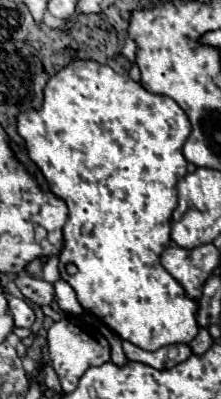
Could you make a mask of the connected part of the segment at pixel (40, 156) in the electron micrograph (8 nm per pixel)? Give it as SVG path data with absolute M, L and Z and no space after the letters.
M93 59L71 61L69 65L65 65L65 69L61 69L61 73L57 73L49 79L49 85L45 85L45 99L43 99L41 109L33 109L33 113L17 115L17 133L25 139L27 155L39 167L43 177L47 179L49 191L55 197L63 199L69 209L69 219L63 227L63 249L59 255L59 273L61 273L61 279L67 281L75 289L77 299L83 305L83 309L93 313L95 317L99 317L103 323L107 323L121 339L131 341L133 345L147 349L147 351L155 351L155 349L161 349L161 347L173 345L173 343L189 343L199 331L197 321L195 321L197 301L191 301L185 295L183 287L159 263L159 255L171 243L169 231L171 231L171 213L177 207L177 181L181 177L185 177L185 173L187 173L187 159L183 157L181 149L191 133L191 125L189 125L185 111L171 97L149 93L141 83L133 81L129 77L129 73L117 73L109 65L101 65Z

